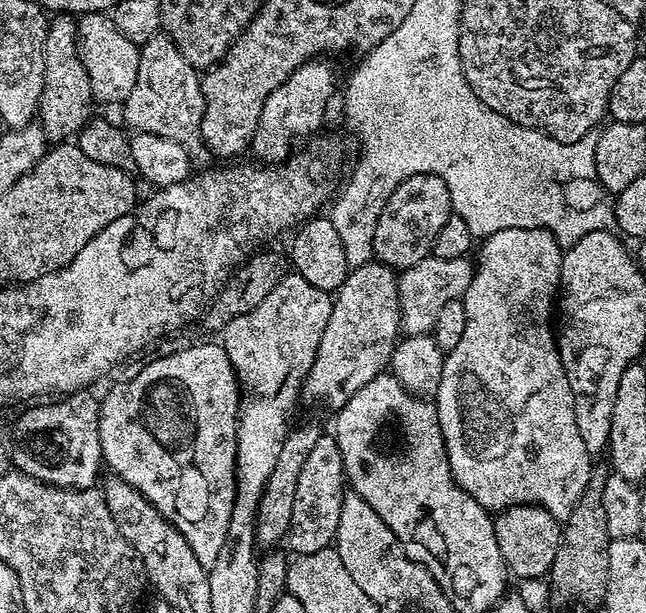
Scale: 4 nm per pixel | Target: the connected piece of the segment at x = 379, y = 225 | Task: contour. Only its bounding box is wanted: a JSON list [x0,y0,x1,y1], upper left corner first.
[373,172,453,270]

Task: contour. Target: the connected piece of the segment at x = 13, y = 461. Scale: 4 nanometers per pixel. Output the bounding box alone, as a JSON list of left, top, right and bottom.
[10,390,102,488]

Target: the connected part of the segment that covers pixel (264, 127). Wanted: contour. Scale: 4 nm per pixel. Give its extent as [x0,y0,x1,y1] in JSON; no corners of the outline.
[250,62,336,166]

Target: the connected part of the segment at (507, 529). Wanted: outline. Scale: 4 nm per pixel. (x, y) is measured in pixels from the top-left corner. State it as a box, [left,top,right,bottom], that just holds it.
[492,504,561,580]

